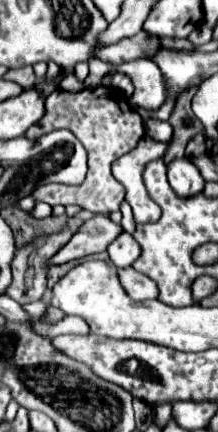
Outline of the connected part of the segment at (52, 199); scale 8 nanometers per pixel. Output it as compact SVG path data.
M97 86L95 90L85 88L81 92L53 90L47 96L45 108L47 108L45 116L37 124L33 124L27 130L25 136L35 140L37 136L43 136L43 134L59 130L59 128L71 130L89 154L89 172L87 172L85 182L79 184L79 186L45 184L45 186L41 186L33 192L33 198L39 200L39 202L47 202L51 206L79 204L85 210L93 212L93 214L111 214L111 212L119 210L125 190L113 178L111 164L119 156L131 152L137 146L137 142L143 138L143 118L141 118L141 114L135 112L129 106L127 98L121 96L121 92L117 92L117 88L113 88L113 86L109 86L109 88L107 86Z

